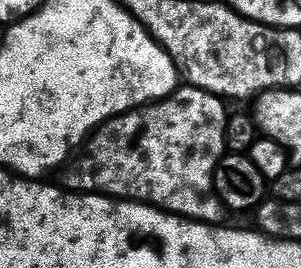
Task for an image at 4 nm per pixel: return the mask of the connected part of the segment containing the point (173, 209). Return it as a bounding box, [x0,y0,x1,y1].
[66,87,230,223]

